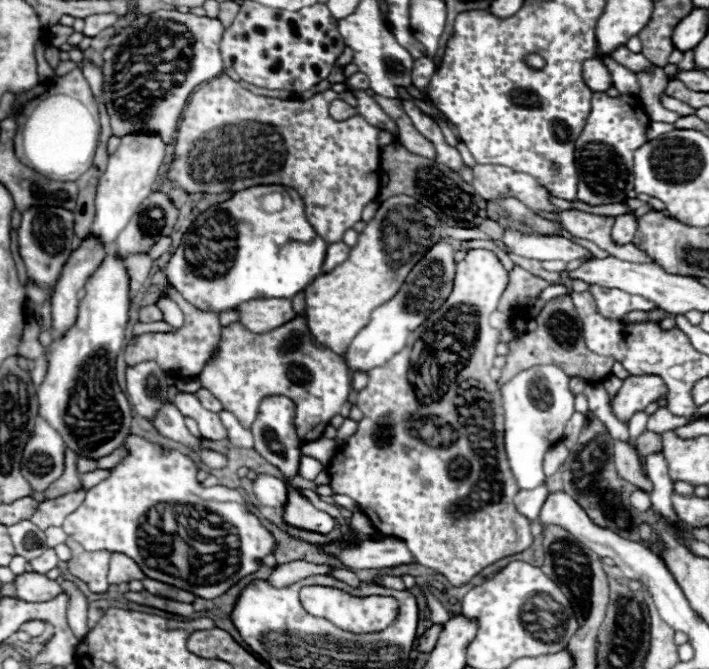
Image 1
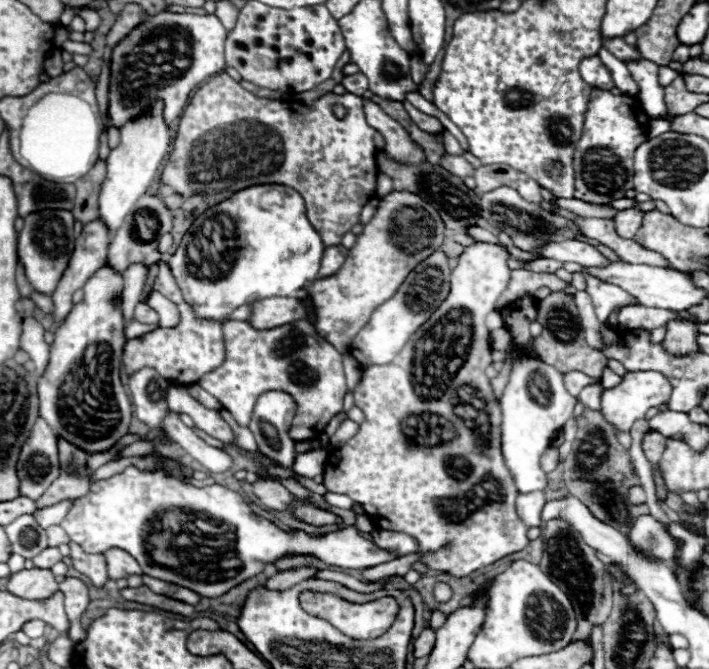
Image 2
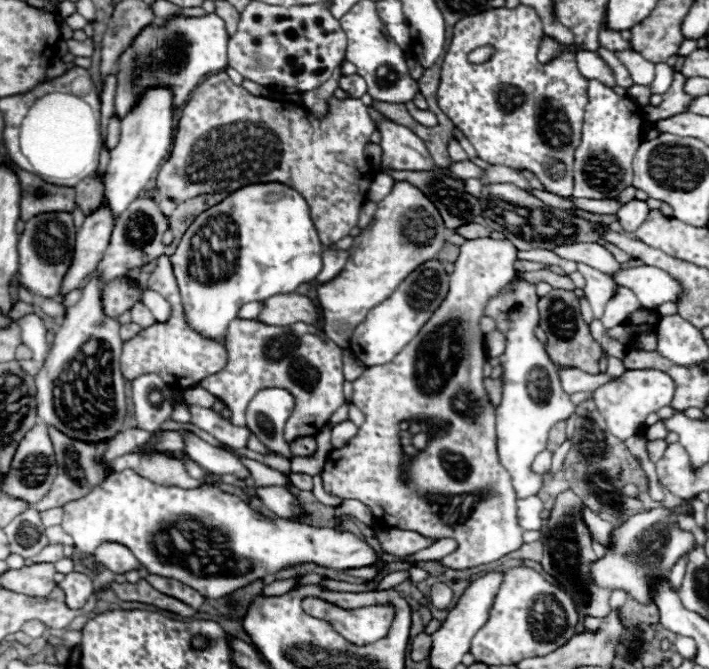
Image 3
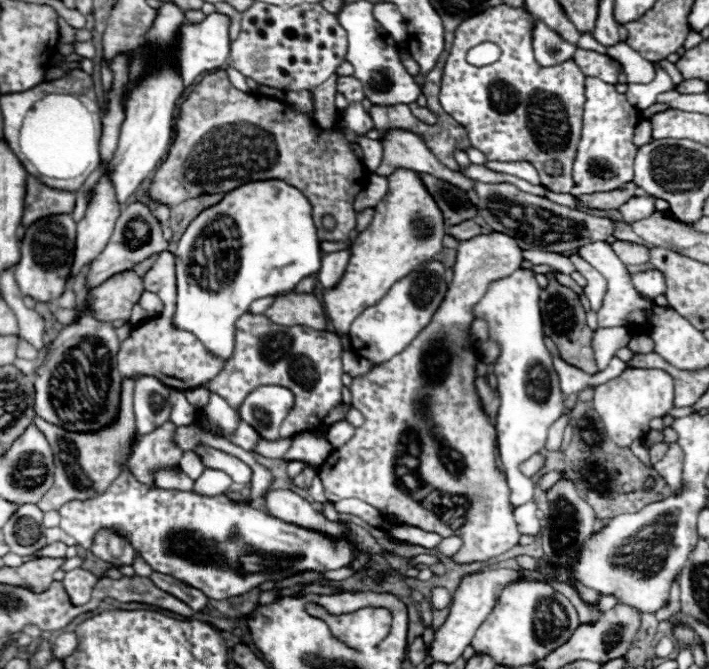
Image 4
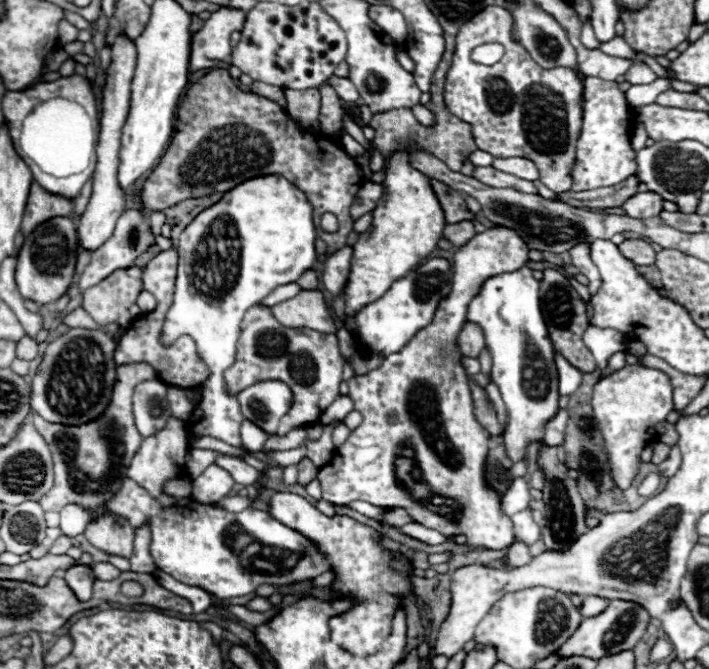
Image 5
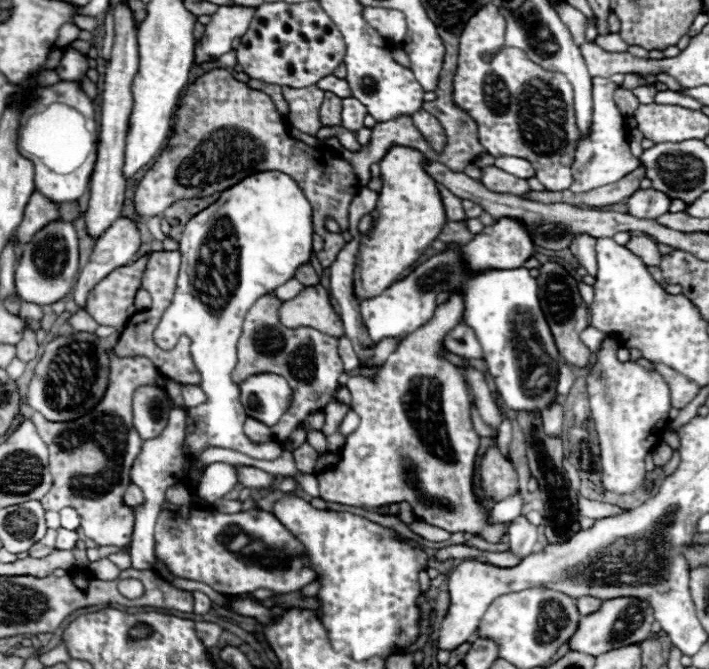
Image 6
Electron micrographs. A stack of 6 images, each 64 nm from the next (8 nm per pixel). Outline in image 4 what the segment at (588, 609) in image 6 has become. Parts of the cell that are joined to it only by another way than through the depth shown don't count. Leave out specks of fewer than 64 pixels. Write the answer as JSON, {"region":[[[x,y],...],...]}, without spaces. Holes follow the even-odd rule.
{"region":[[[613,595],[602,596],[598,603],[594,606],[590,606],[592,612],[605,612],[612,609],[620,601]]]}

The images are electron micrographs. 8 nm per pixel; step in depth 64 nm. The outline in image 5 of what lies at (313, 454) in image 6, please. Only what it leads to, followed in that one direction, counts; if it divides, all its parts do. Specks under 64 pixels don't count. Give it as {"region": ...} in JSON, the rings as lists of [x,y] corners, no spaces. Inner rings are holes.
{"region":[[[305,458],[305,469],[298,473],[298,484],[306,486],[308,482],[315,479],[319,472],[319,468],[316,467],[310,460]]]}

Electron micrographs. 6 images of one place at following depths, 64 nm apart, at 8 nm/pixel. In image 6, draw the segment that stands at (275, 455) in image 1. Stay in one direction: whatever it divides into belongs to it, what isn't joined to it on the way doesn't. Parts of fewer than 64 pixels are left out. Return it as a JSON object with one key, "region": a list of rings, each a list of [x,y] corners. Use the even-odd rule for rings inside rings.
{"region":[[[258,374],[240,386],[240,402],[246,416],[274,426],[280,416],[288,410],[292,400],[292,390],[282,376]]]}

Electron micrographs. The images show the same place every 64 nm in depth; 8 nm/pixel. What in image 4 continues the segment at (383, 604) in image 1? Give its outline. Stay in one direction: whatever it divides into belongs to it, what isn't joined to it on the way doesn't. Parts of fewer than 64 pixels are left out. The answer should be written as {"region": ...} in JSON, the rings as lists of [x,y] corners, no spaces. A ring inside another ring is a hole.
{"region":[[[308,604],[308,612],[326,620],[332,634],[346,642],[350,648],[364,650],[366,646],[380,644],[392,624],[392,614],[388,608],[360,608],[348,614],[328,614],[318,604]]]}

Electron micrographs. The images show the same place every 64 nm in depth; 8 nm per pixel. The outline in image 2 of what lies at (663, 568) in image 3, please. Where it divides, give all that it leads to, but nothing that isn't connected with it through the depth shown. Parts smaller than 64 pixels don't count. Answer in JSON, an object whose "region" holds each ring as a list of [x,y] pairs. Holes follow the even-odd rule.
{"region":[[[650,514],[648,516],[640,516],[634,524],[634,528],[628,534],[630,542],[648,550],[652,556],[662,558],[672,562],[676,552],[678,552],[678,544],[674,538],[670,538],[666,534],[666,530],[662,528],[660,522],[656,522]]]}

